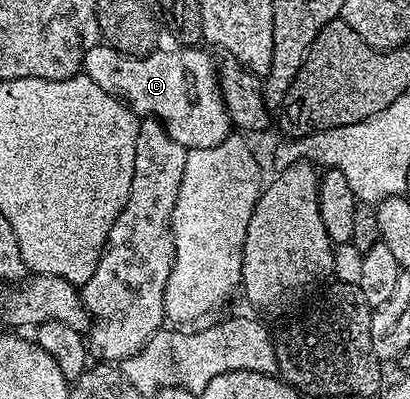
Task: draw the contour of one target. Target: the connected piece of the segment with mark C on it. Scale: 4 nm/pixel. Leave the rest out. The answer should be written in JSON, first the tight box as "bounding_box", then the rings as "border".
{"bounding_box":[83,42,233,148],"border":[[[103,42],[93,43],[84,55],[83,75],[88,76],[106,94],[119,96],[137,117],[155,118],[182,147],[205,148],[206,146],[218,146],[233,131],[232,119],[224,109],[224,99],[220,93],[220,77],[216,71],[213,57],[207,56],[200,46],[172,46],[169,52],[157,50],[149,56],[123,56],[118,50],[108,47]]]}

